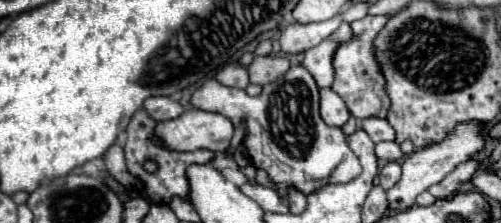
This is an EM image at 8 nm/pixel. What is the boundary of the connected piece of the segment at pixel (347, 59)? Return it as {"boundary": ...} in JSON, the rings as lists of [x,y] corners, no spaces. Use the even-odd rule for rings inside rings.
{"boundary":[[[366,16],[362,20],[352,22],[354,28],[354,40],[350,44],[342,44],[338,52],[334,54],[334,68],[336,68],[336,80],[332,84],[332,90],[342,96],[346,102],[350,114],[358,120],[364,118],[386,118],[386,112],[390,108],[390,98],[384,92],[384,80],[378,68],[378,62],[374,60],[374,36],[382,30],[382,24],[386,24],[388,16]]]}

